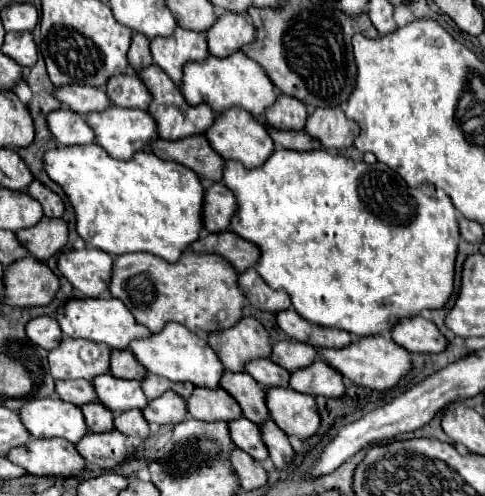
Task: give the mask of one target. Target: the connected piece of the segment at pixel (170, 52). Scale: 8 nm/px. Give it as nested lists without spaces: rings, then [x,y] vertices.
[[[177,28],[175,36],[157,38],[155,42],[151,42],[151,54],[155,64],[175,82],[175,86],[181,86],[183,66],[187,62],[207,60],[209,48],[203,34]]]

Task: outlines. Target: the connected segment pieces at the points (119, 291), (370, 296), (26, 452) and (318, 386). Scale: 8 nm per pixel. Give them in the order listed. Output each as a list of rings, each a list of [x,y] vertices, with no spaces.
[[[143,252],[119,256],[115,258],[109,292],[123,300],[135,320],[155,334],[169,322],[183,324],[199,336],[231,328],[241,320],[247,302],[239,286],[239,272],[223,256],[199,256],[195,252],[187,252],[179,264],[169,264],[167,260],[159,260],[159,256]]]
[[[275,148],[275,152],[269,156],[269,160],[261,168],[247,170],[243,164],[235,160],[227,160],[223,168],[223,180],[227,182],[227,188],[231,188],[237,196],[237,212],[231,222],[231,230],[235,230],[241,238],[257,244],[261,248],[261,258],[257,264],[257,272],[263,276],[263,280],[271,288],[281,288],[291,296],[293,308],[311,324],[325,326],[325,328],[339,328],[345,332],[353,332],[355,336],[377,336],[381,332],[391,332],[397,322],[405,318],[419,316],[425,310],[437,310],[443,308],[455,286],[455,260],[459,250],[459,222],[457,222],[457,210],[451,202],[451,198],[437,188],[411,188],[397,172],[387,168],[383,162],[365,164],[365,162],[353,162],[343,156],[333,156],[327,150],[311,150],[311,152],[289,152],[285,148]]]
[[[31,440],[23,448],[13,448],[7,458],[25,468],[29,474],[41,478],[77,478],[85,472],[85,458],[79,456],[75,444],[69,440]]]
[[[315,360],[311,366],[291,374],[291,388],[301,394],[341,398],[345,394],[343,374],[339,374],[329,364]]]

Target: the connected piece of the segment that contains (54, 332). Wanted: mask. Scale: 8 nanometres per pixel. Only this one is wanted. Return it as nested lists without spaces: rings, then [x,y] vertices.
[[[39,316],[39,318],[33,318],[29,324],[27,324],[27,336],[39,344],[41,348],[45,350],[53,350],[61,344],[61,338],[63,338],[63,332],[57,324],[55,318],[49,318],[49,316]]]

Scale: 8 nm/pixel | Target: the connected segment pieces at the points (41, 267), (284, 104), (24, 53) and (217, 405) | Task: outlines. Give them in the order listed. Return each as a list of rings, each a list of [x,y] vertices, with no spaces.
[[[25,256],[7,266],[5,276],[5,304],[9,306],[47,306],[59,292],[59,278],[45,262]]]
[[[277,96],[277,102],[265,112],[265,124],[275,130],[303,130],[307,122],[307,108],[293,96]]]
[[[9,32],[5,36],[5,44],[1,50],[19,66],[33,66],[39,58],[37,46],[29,32]]]
[[[195,388],[195,392],[187,400],[187,410],[191,418],[207,422],[231,422],[243,416],[235,398],[221,388],[215,392]]]

